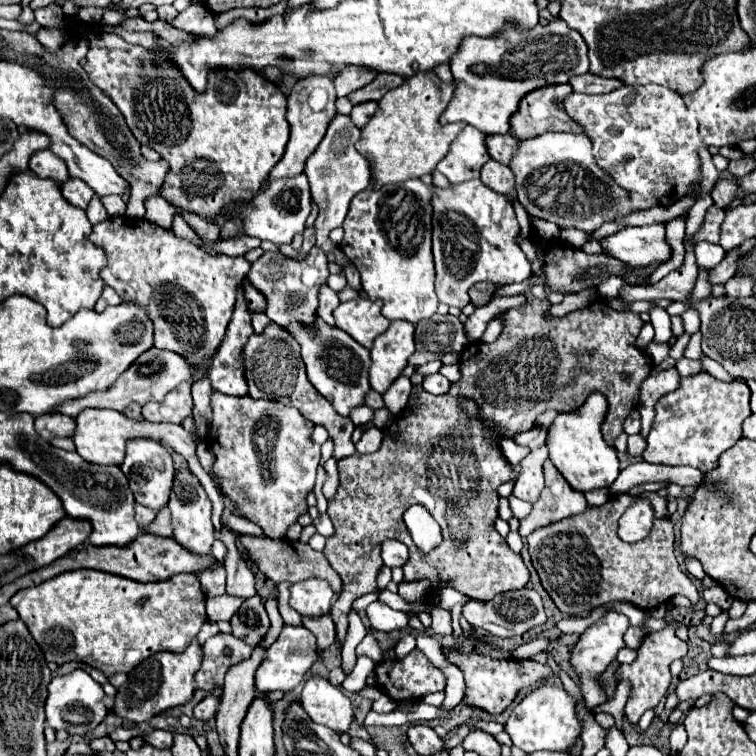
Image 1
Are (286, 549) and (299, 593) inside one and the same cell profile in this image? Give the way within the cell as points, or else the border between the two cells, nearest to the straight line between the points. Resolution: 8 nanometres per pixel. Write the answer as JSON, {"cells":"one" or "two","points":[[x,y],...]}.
{"cells":"two","points":[[291,585],[310,578],[321,578],[330,583],[335,592],[335,598]]}

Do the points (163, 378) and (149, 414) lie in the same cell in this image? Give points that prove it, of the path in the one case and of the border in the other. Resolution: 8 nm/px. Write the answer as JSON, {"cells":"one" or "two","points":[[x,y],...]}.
{"cells":"two","points":[[143,407],[149,403],[162,402],[166,394],[177,388],[178,384],[191,381]]}

